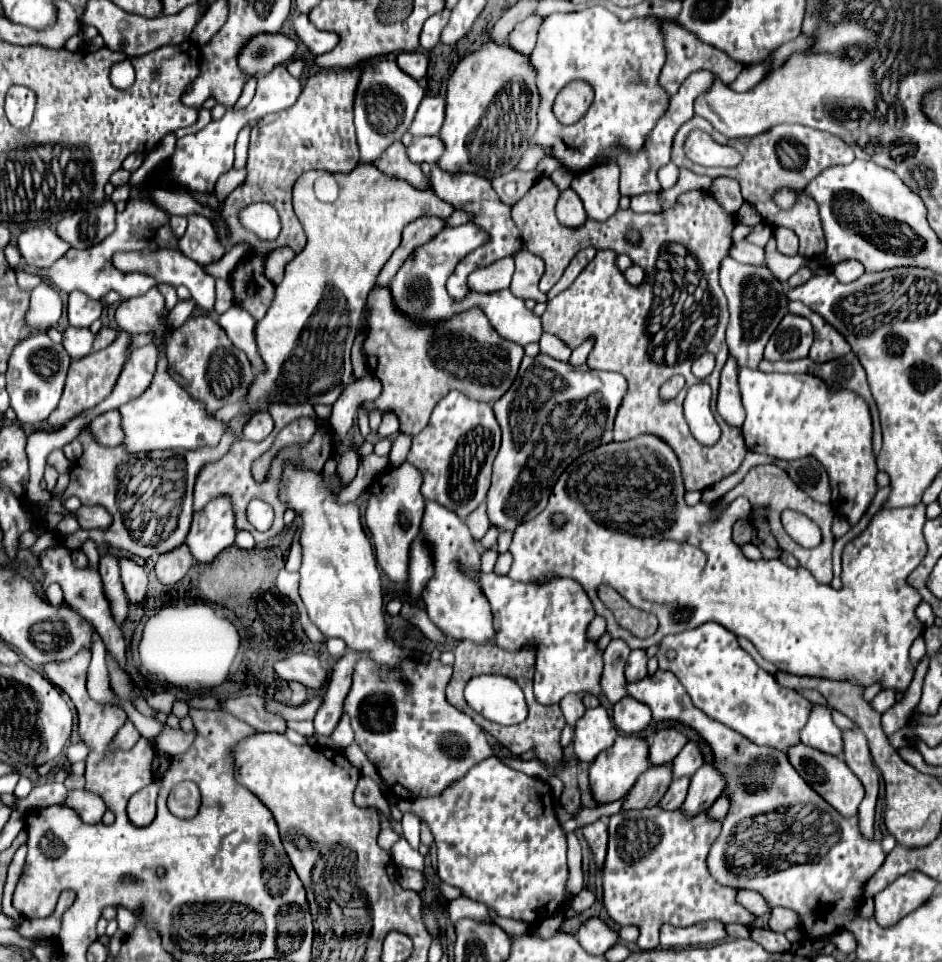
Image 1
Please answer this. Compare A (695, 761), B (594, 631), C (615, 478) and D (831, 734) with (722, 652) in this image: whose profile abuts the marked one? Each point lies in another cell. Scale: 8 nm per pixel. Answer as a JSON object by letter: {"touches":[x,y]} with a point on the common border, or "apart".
{"A":"apart","B":"apart","C":{"touches":[701,625]},"D":{"touches":[804,724]}}

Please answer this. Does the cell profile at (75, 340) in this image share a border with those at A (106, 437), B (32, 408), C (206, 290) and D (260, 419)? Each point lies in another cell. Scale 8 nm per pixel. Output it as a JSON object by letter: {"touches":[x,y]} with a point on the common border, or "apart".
{"A":"apart","B":{"touches":[66,351]},"C":"apart","D":"apart"}

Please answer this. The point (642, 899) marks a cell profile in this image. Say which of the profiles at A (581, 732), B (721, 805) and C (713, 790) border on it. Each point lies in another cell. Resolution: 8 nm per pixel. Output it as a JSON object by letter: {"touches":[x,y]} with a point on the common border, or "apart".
{"A":"apart","B":{"touches":[712,818]},"C":{"touches":[694,816]}}

